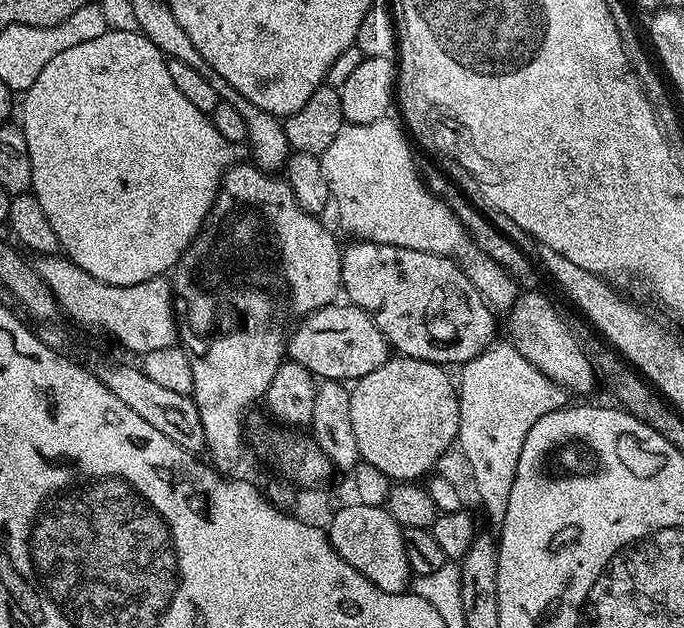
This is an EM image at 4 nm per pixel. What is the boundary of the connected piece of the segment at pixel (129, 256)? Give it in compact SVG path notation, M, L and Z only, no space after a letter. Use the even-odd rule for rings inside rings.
M106 31L102 38L90 38L90 42L82 42L78 46L70 46L70 50L62 50L46 66L42 66L42 74L34 78L34 86L23 93L24 121L22 127L26 146L30 150L30 166L32 167L32 195L38 198L42 210L50 226L54 226L54 234L58 234L63 255L74 261L86 274L114 286L134 286L138 282L155 280L163 277L164 272L175 269L180 263L180 256L192 244L193 238L204 227L204 219L210 214L214 198L220 189L225 172L237 159L237 149L213 126L211 119L198 110L198 106L186 102L186 98L168 80L168 65L162 62L162 53L152 46L149 40L139 32Z

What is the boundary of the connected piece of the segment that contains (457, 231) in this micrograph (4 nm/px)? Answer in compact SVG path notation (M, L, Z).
M392 118L368 125L345 123L338 138L319 156L331 203L336 206L345 230L353 232L356 240L450 257L460 265L489 308L500 314L507 313L518 299L518 287L511 274L483 253L452 209L432 195L421 173L416 173L413 145L405 129L397 121L396 124Z

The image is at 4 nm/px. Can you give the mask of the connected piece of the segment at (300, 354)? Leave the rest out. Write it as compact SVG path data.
M333 302L299 321L287 337L286 352L295 363L310 370L321 381L355 382L370 370L378 370L390 359L390 345L378 326L361 308L347 302Z

